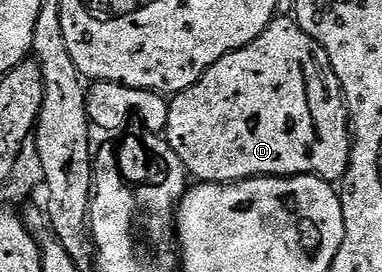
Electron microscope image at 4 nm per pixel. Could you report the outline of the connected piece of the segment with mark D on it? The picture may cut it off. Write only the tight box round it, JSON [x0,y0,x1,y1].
[163,18,353,184]

